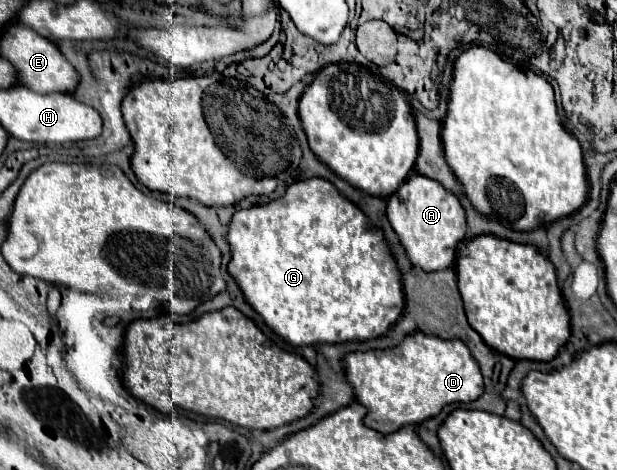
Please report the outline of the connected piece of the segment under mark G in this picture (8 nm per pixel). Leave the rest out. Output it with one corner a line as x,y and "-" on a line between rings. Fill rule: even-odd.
327,179
295,181
279,199
237,211
229,223
227,243
233,253
227,271
239,285
245,301
263,317
267,327
291,345
373,339
385,335
399,311
403,311
399,271
387,251
383,231

